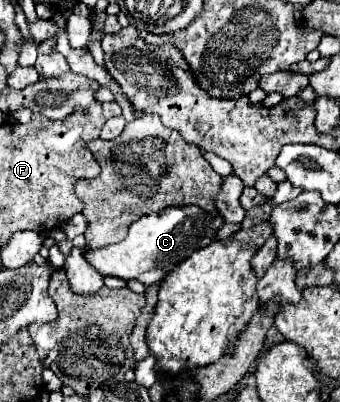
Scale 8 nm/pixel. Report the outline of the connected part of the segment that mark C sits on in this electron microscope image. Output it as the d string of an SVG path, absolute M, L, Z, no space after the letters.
M170 206L160 214L148 214L136 220L130 226L128 236L118 242L96 250L86 250L84 258L102 274L102 276L116 276L124 280L138 280L144 286L160 284L168 272L174 270L182 260L186 260L194 250L208 246L214 238L218 228L222 228L222 218L212 218L200 206Z

